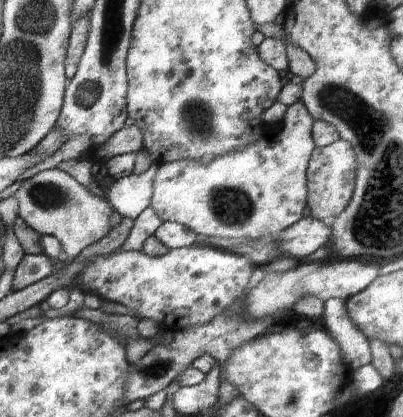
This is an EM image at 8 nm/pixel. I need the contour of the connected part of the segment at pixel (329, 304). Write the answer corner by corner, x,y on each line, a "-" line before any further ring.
330,298
324,302
323,317
326,328
330,331
343,349
347,368
353,375
361,366
371,362
369,342
365,335
353,324
347,312
347,301

